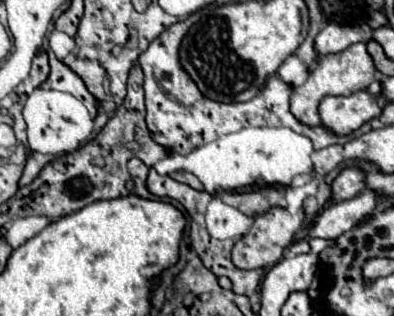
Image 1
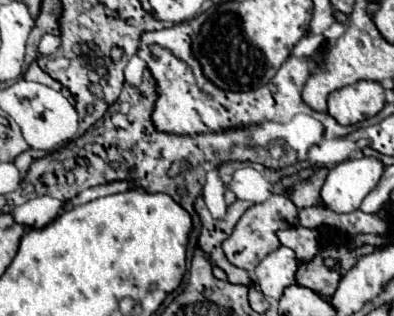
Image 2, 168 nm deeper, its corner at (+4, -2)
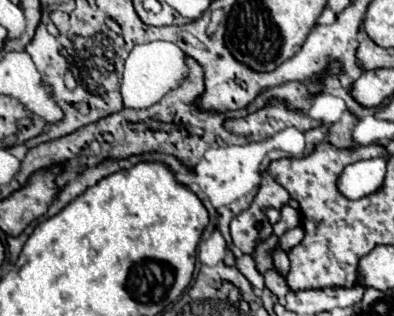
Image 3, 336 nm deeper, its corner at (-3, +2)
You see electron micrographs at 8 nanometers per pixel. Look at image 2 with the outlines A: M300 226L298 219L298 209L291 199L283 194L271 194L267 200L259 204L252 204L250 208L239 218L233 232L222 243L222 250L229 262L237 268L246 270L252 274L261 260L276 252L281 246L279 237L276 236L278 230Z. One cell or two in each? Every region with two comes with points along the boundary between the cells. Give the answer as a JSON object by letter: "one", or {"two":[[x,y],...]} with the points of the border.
{"A":"one"}

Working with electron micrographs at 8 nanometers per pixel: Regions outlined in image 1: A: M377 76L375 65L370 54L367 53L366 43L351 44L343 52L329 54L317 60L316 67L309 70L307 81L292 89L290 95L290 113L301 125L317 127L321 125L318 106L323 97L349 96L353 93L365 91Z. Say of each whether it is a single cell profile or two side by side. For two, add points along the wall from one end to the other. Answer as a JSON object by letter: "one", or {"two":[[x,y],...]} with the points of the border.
{"A":"one"}

